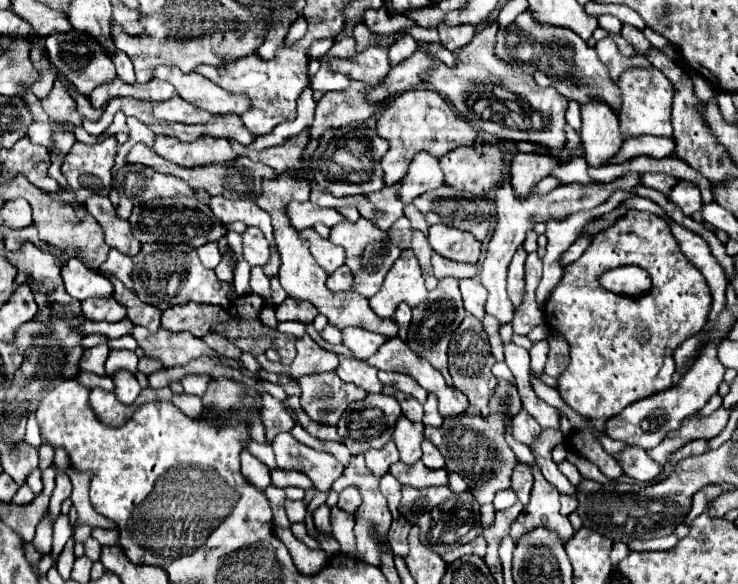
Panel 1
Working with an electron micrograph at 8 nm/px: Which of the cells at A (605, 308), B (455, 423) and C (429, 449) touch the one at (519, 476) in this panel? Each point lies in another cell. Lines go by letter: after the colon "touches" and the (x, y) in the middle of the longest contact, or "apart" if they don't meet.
A: apart
B: touches (511, 474)
C: apart

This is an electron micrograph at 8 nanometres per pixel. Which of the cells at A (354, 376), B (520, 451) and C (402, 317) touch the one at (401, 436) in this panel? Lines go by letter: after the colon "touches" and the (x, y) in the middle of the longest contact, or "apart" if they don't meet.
A: apart
B: apart
C: apart

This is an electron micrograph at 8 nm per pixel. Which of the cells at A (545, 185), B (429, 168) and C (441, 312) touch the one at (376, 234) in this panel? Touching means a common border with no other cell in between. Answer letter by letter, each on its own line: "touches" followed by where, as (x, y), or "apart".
A: apart
B: apart
C: apart

